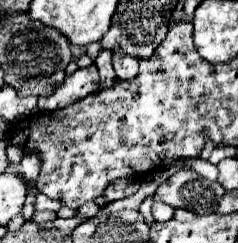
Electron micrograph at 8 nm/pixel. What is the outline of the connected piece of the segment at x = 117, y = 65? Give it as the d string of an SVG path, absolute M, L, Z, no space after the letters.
M116 48L112 52L112 66L114 66L118 78L122 78L122 80L130 80L130 78L134 78L138 74L138 60L128 56L120 48Z

